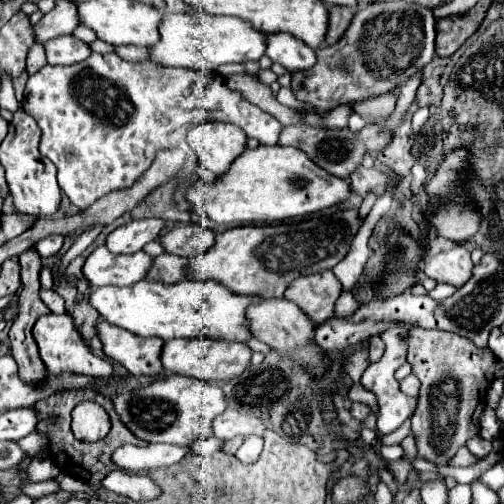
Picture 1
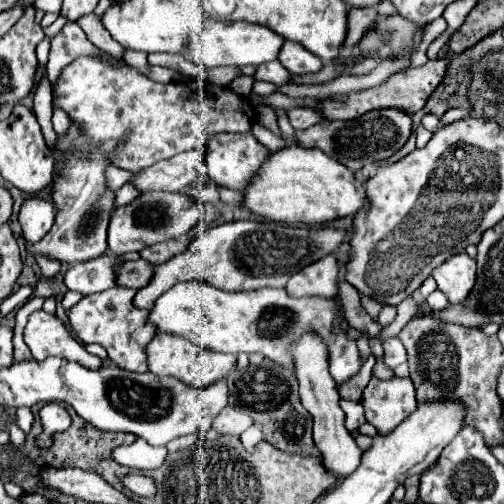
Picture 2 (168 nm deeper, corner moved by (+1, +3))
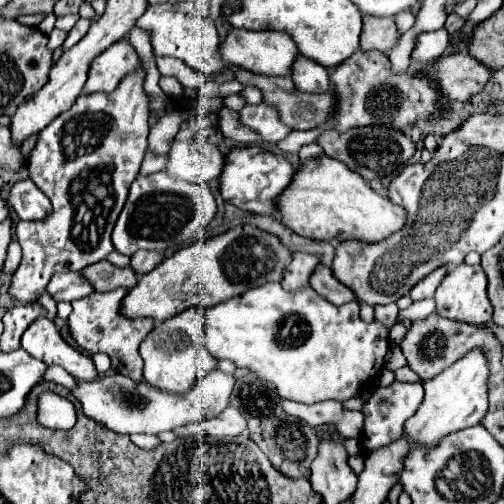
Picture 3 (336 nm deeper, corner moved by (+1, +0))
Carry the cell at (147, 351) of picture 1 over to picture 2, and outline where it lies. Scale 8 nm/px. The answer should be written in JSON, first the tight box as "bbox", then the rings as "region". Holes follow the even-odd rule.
{"bbox":[66,287,156,373],"region":[[[112,287],[102,293],[92,293],[88,297],[82,297],[80,303],[76,303],[72,309],[66,311],[72,329],[84,343],[98,343],[108,351],[108,357],[112,363],[116,363],[120,369],[144,373],[146,367],[146,355],[144,347],[150,343],[150,339],[156,333],[156,327],[148,323],[148,309],[136,309],[132,305],[132,297],[136,291],[128,287]]]}

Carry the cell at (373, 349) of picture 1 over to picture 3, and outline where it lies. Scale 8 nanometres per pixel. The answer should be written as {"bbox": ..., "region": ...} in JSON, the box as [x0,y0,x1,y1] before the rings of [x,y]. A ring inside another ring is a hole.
{"bbox":[310,264,356,306],"region":[[[320,264],[320,270],[316,270],[316,274],[312,274],[312,282],[310,286],[322,296],[322,298],[328,298],[328,302],[334,302],[336,306],[342,306],[342,304],[348,304],[348,302],[354,302],[356,296],[352,290],[348,290],[344,284],[340,284],[332,270],[322,266]]]}

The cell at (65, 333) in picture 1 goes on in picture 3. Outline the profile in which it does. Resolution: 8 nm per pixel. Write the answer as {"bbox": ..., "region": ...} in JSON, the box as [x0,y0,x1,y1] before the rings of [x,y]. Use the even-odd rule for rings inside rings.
{"bbox":[22,316,96,380],"region":[[[46,316],[36,318],[22,334],[22,348],[44,364],[62,366],[78,380],[96,380],[96,368],[88,354],[74,350],[64,342],[58,328]]]}

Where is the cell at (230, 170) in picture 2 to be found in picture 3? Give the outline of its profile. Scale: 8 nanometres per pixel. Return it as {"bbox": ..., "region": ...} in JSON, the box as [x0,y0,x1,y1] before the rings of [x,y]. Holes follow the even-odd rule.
{"bbox":[218,146,294,216],"region":[[[238,146],[238,148],[230,148],[230,152],[224,154],[224,166],[218,176],[218,188],[226,202],[254,214],[274,216],[276,214],[274,200],[292,182],[292,174],[294,168],[286,156],[280,158],[278,154],[272,154],[258,146],[254,148]]]}

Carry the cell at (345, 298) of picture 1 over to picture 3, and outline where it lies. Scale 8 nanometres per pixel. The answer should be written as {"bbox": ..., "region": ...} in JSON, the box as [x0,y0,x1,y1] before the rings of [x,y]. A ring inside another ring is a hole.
{"bbox":[374,304,398,326],"region":[[[388,304],[388,306],[376,306],[374,308],[374,320],[378,322],[382,322],[382,324],[386,324],[386,326],[392,326],[394,322],[396,322],[396,318],[398,318],[398,306],[396,304]]]}

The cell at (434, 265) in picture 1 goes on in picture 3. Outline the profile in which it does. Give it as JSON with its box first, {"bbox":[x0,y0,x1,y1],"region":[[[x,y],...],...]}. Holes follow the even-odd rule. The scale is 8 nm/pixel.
{"bbox":[434,264,492,326],"region":[[[460,264],[460,266],[448,270],[444,280],[436,288],[436,296],[434,298],[436,298],[436,312],[442,318],[460,320],[460,322],[476,324],[476,326],[490,324],[492,308],[490,308],[490,302],[488,302],[488,296],[486,296],[486,274],[484,274],[480,264],[478,266]]]}

